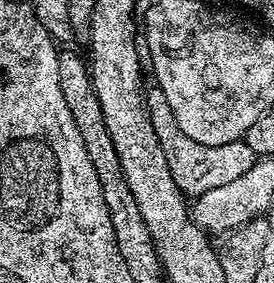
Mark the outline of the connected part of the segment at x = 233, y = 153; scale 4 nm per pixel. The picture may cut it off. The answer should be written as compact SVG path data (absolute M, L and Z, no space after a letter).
M153 86L146 91L145 105L151 126L159 138L159 146L163 146L163 154L167 157L167 166L171 166L171 178L175 178L175 186L179 186L186 197L196 198L204 192L215 190L217 186L227 186L227 182L235 182L235 178L251 170L255 157L244 139L227 142L223 146L203 146L203 142L187 138L187 134L179 130L179 122L175 122L175 114L171 114L171 106L161 88Z

